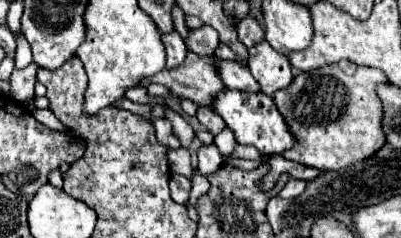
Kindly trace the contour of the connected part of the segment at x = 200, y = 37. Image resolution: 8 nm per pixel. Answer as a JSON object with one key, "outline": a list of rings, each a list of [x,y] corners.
{"outline":[[[202,25],[198,29],[188,29],[188,37],[184,39],[186,49],[200,55],[200,57],[210,57],[214,59],[214,51],[220,45],[218,41],[218,31],[210,25]]]}

